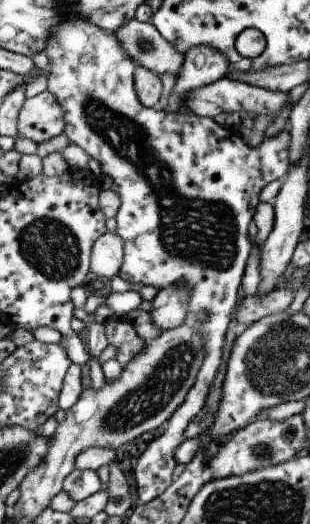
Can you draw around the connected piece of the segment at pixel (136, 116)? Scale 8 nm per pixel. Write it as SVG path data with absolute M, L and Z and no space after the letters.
M69 17L69 19L61 19L61 25L51 33L49 41L47 41L47 49L45 51L48 57L48 80L47 89L51 93L55 93L55 97L59 97L59 103L63 103L63 109L65 109L65 121L67 121L67 127L65 127L65 135L71 144L81 147L91 158L96 159L101 165L102 174L107 175L109 179L112 180L111 190L116 191L117 195L121 196L121 207L119 207L119 213L116 217L117 228L116 232L121 236L121 239L125 242L125 257L123 267L119 275L129 281L129 283L141 283L141 285L151 285L155 289L164 290L167 287L173 287L173 285L181 285L185 283L189 289L191 289L191 297L189 299L189 311L187 311L187 319L185 319L185 324L191 325L195 331L199 331L203 335L203 341L205 341L205 361L197 375L195 385L191 387L186 401L182 403L182 406L171 416L169 420L168 427L162 431L159 437L153 438L148 444L144 452L138 458L138 462L134 468L134 479L136 480L137 487L137 497L139 500L143 501L144 504L151 503L154 499L157 499L160 495L163 495L173 485L173 471L175 471L175 466L179 464L177 457L175 457L175 451L179 451L179 447L185 443L185 429L189 427L189 423L193 421L193 417L201 416L203 408L207 405L207 399L211 395L211 389L215 385L215 379L219 375L219 369L223 367L223 349L225 349L225 343L227 343L227 329L233 321L234 311L237 307L237 302L239 301L241 281L243 281L243 275L245 275L245 265L247 265L247 259L251 255L251 239L249 239L249 223L253 221L255 217L255 211L261 201L261 191L265 189L267 183L275 181L275 179L283 180L285 175L288 173L291 165L291 121L287 123L287 129L277 135L277 137L271 137L271 139L265 140L259 147L251 147L242 138L240 131L233 128L225 128L223 125L219 125L217 121L213 118L204 118L195 115L194 113L169 113L166 110L155 110L154 108L145 107L139 99L138 91L134 87L135 85L135 71L137 69L137 63L133 59L129 59L129 55L125 53L123 45L119 43L117 35L115 32L109 32L108 30L101 29L97 25L93 25L91 21L83 19L83 17Z

